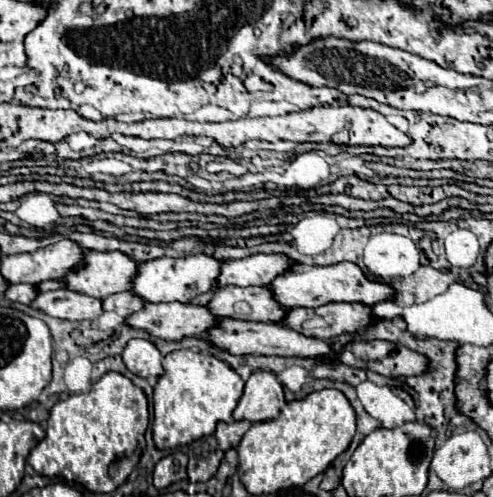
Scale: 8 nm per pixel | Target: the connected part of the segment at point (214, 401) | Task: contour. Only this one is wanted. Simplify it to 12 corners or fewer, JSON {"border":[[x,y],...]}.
{"border":[[175,350],[153,396],[153,440],[169,450],[231,422],[241,376]]}

